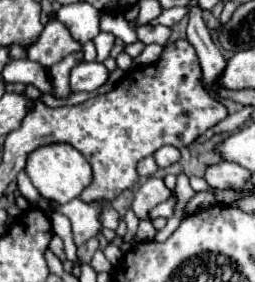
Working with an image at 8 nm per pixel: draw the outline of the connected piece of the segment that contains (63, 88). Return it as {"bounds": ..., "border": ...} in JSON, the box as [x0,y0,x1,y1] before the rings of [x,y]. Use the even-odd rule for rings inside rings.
{"bounds":[49,54,83,100],"border":[[[71,54],[71,56],[63,58],[61,62],[57,62],[49,68],[49,76],[51,76],[53,88],[55,88],[55,92],[53,92],[55,98],[59,98],[59,100],[69,98],[69,70],[75,64],[79,64],[81,60],[83,60],[81,54]]]}

